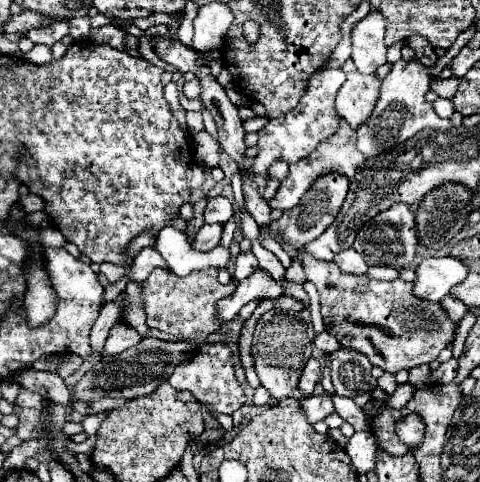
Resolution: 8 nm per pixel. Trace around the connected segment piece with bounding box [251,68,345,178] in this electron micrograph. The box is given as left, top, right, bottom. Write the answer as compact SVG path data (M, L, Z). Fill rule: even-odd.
M321 68L319 72L315 72L309 82L307 82L307 88L305 88L305 94L299 98L299 104L287 112L285 116L279 116L279 118L271 118L259 132L259 142L257 142L257 156L253 160L253 168L251 168L251 174L255 178L265 178L267 176L267 170L273 162L277 160L283 160L287 164L295 164L297 160L309 156L317 144L321 144L323 140L327 140L329 136L333 136L339 126L341 126L341 116L337 114L333 102L335 102L335 94L337 90L341 88L345 76L343 72L337 70L331 70L331 68Z

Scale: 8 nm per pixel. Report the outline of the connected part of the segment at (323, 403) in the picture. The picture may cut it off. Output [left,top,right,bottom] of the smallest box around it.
[299,396,335,424]

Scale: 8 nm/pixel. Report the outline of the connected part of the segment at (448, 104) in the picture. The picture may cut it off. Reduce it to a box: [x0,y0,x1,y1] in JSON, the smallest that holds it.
[433,98,455,118]

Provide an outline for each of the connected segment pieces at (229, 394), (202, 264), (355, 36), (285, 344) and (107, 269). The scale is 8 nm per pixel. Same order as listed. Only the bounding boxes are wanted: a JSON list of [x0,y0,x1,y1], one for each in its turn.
[[167,342,247,414],[155,226,231,276],[351,10,387,74],[251,308,315,402],[101,262,127,282]]

